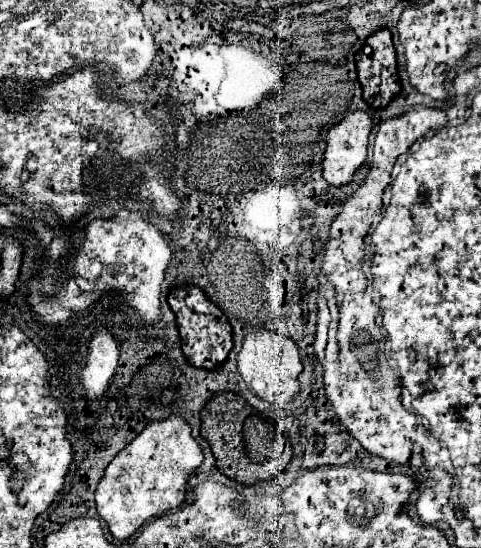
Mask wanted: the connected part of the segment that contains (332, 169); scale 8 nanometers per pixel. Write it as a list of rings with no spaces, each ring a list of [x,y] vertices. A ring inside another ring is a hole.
[[[356,110],[344,116],[338,124],[334,124],[326,134],[326,152],[322,158],[322,174],[324,180],[332,186],[340,186],[350,182],[352,174],[364,164],[368,150],[368,134],[372,130],[372,116],[368,112]]]

